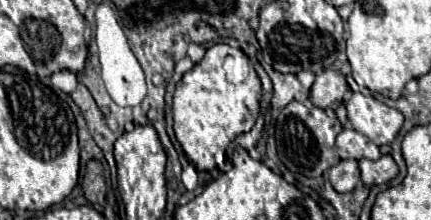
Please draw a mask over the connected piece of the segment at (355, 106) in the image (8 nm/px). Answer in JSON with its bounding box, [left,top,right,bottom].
[347,93,403,145]

